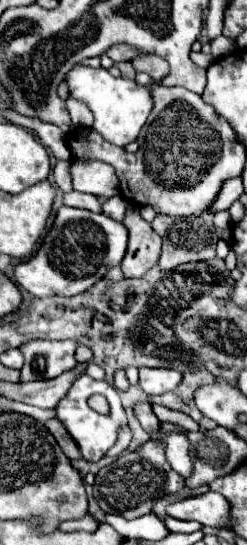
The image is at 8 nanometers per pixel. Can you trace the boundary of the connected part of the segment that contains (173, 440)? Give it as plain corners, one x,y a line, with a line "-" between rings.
156,432
152,434
150,438
154,440
164,440
166,442
166,456
170,460
170,466
182,474
184,478
192,476
192,458
190,458
190,442
186,436
182,434
170,434
170,436
164,436
162,432

